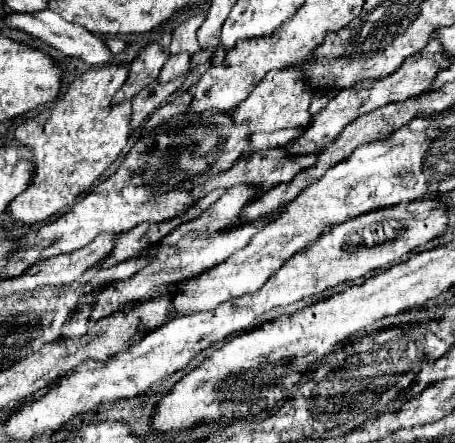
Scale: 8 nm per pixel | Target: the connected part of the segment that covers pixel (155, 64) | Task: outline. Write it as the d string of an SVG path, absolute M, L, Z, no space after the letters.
M165 33L159 41L147 45L135 55L135 59L131 61L131 71L125 85L113 95L115 105L125 99L131 99L145 85L153 83L159 77L159 71L169 57L169 45L171 45L171 33Z

